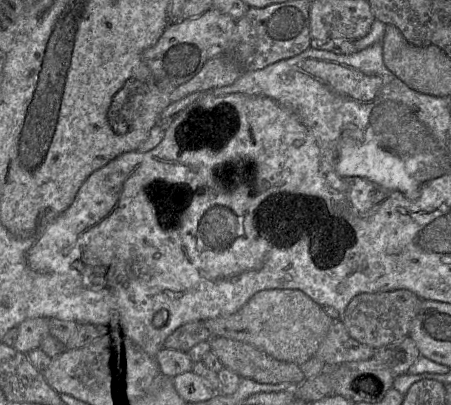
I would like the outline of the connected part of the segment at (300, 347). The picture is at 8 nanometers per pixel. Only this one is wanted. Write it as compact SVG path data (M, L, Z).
M270 289L255 294L239 311L227 316L204 321L212 337L222 337L248 343L269 356L298 366L313 357L325 338L333 319L328 317L322 307L297 289Z

